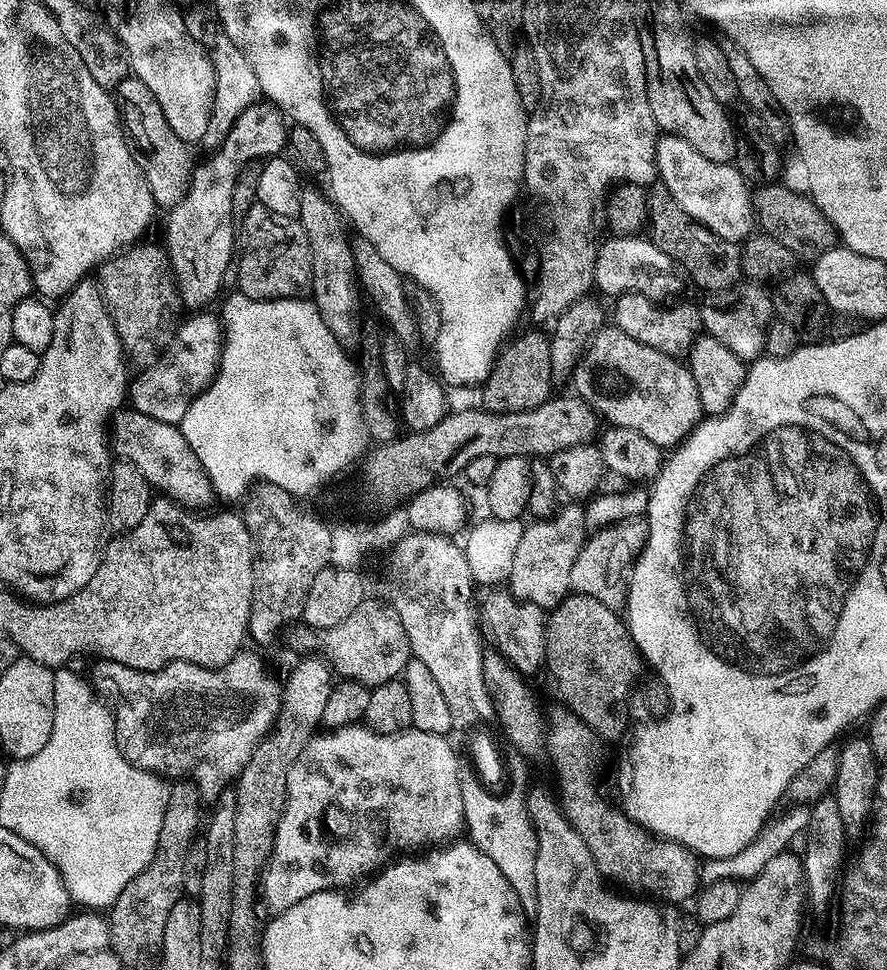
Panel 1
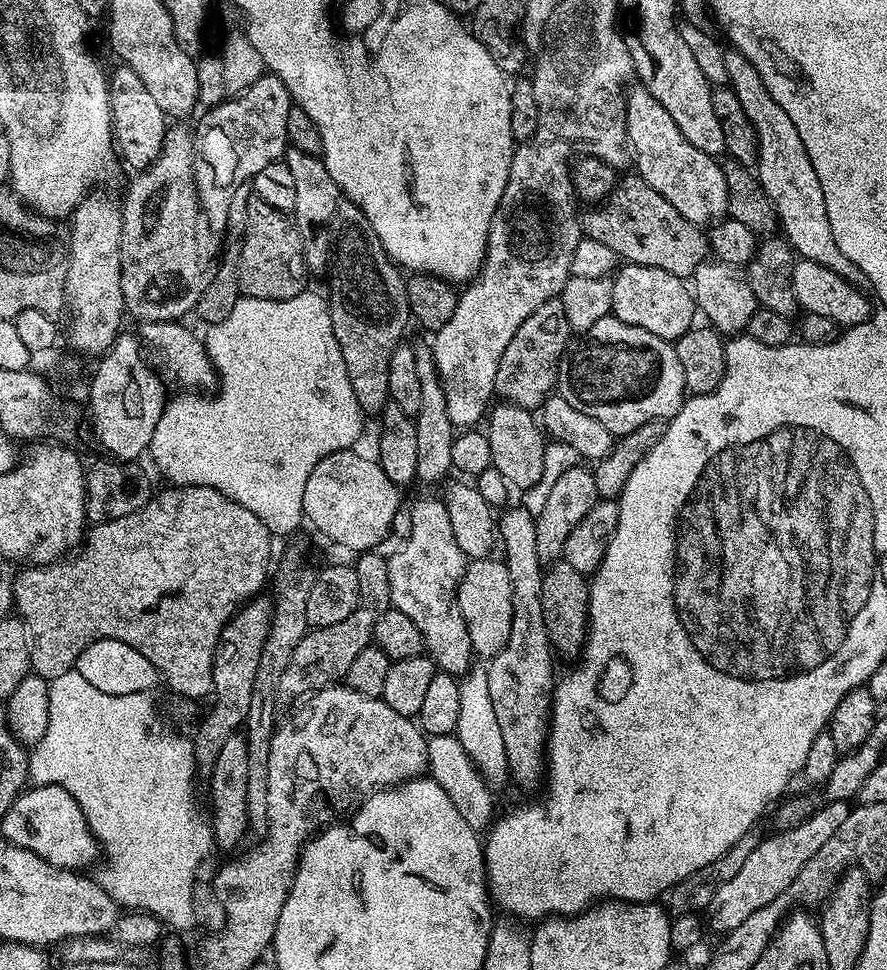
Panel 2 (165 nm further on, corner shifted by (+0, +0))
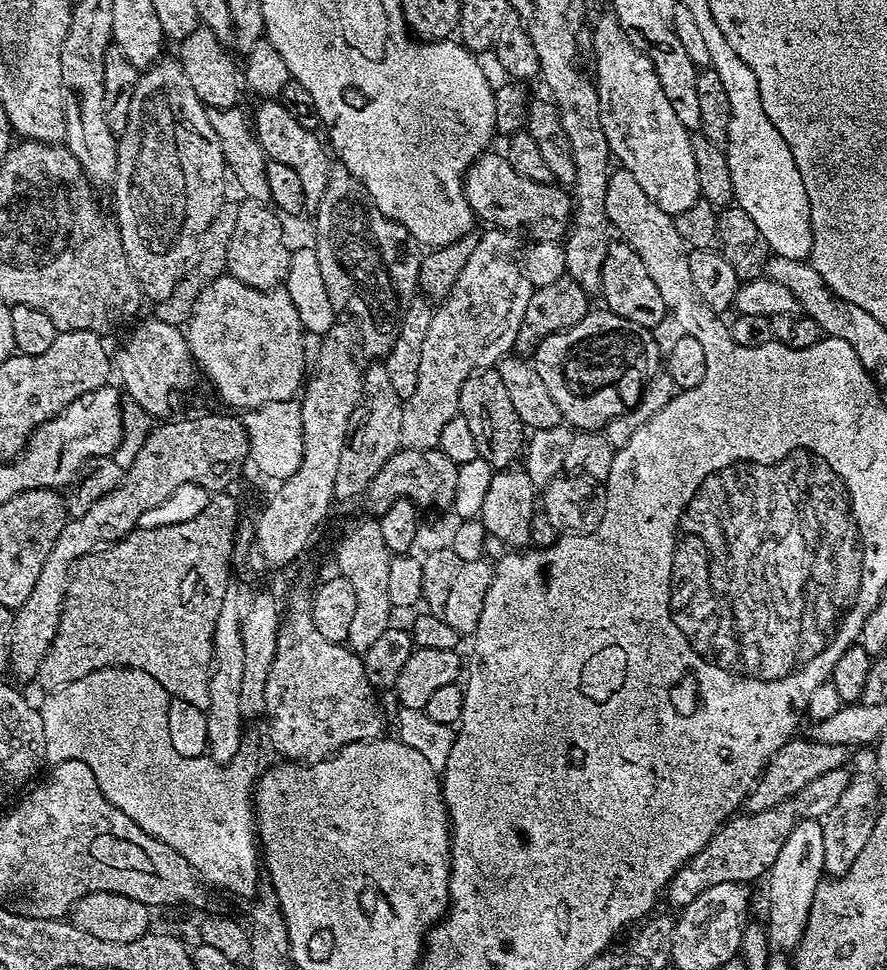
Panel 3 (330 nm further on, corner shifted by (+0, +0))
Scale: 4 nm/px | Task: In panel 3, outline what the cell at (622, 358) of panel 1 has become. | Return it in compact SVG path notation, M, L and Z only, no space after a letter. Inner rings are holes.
M592 310L589 311L586 318L582 318L582 322L570 326L564 332L550 334L546 339L535 345L534 353L536 352L536 357L534 357L534 363L538 370L538 374L542 378L542 382L546 382L546 390L550 390L550 398L554 398L554 402L558 406L561 417L563 417L573 429L603 430L614 418L618 418L623 412L630 411L630 409L640 401L644 393L644 387L662 371L662 348L660 352L660 344L652 336L655 336L653 329L638 326L638 322L630 322L626 318L622 318L618 314L614 314L607 310L601 310L601 312Z

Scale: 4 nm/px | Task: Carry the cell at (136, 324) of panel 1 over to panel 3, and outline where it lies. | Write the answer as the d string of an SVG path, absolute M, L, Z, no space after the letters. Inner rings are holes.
M161 58L152 67L145 68L140 72L140 81L136 83L136 89L130 102L130 114L126 122L126 130L119 133L116 141L118 166L116 167L116 182L114 185L114 191L116 191L114 219L116 227L120 230L124 252L128 256L130 266L140 283L140 291L147 299L149 296L152 302L170 298L174 294L174 288L178 286L178 282L182 282L184 275L196 265L197 256L200 253L200 240L206 234L207 227L210 226L214 216L220 214L220 208L223 207L226 201L226 195L224 195L224 176L226 180L224 155L222 154L222 146L218 142L218 134L214 134L214 126L210 126L208 113L209 109L200 101L198 94L194 94L194 86L190 86L190 78L186 78L186 70L182 70L179 59L167 60L167 58Z

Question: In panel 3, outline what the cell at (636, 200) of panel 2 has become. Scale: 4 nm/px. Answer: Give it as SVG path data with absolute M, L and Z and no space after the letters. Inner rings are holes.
M489 150L479 156L464 178L464 193L466 194L472 215L477 221L485 220L485 225L497 226L508 230L524 227L532 235L533 241L565 239L572 223L574 200L568 196L563 187L549 182L543 184L537 180L526 178L510 166L510 162L495 150Z

